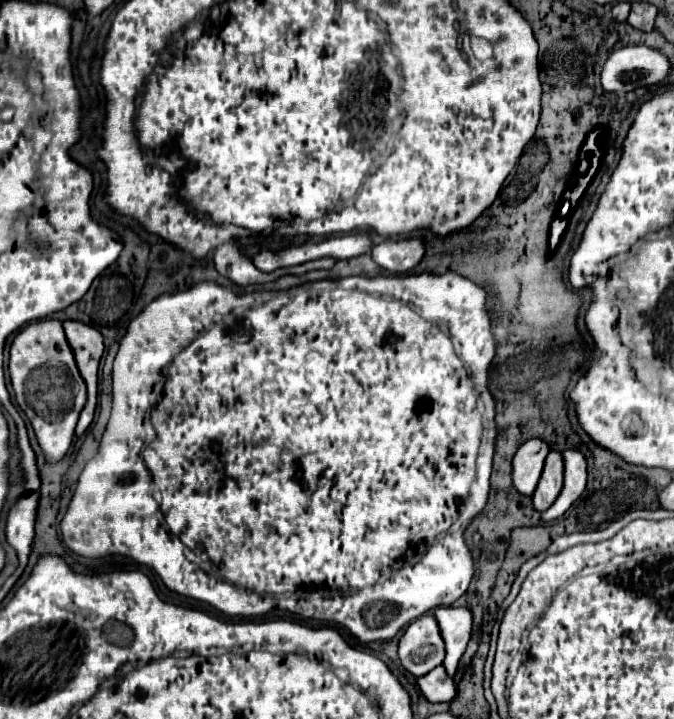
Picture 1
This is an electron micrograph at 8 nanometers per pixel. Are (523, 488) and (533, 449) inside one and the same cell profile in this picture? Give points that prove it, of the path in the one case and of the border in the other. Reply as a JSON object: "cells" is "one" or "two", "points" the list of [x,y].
{"cells":"one","points":[[520,462]]}

